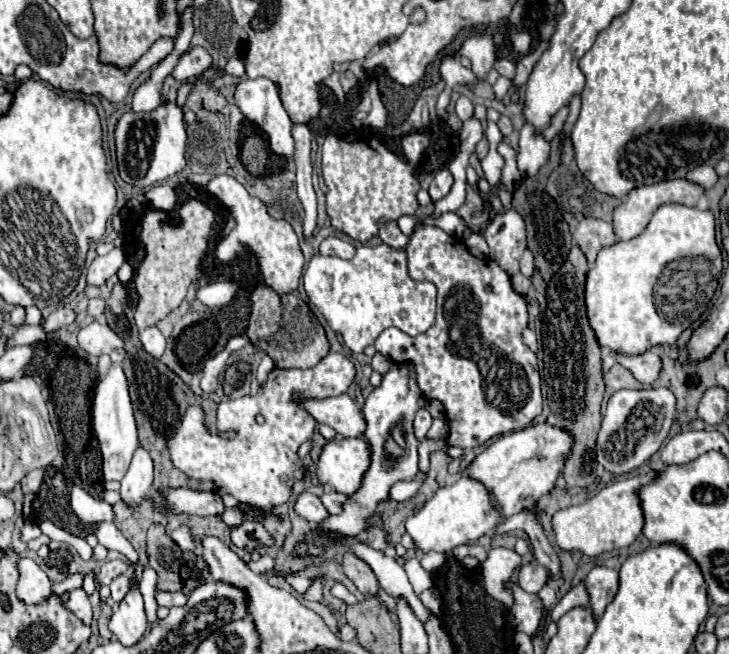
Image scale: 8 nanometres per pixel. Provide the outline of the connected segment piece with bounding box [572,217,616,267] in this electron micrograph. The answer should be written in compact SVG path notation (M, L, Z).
M584 217L578 223L572 237L574 237L574 243L584 251L590 267L596 261L596 255L602 247L608 247L608 245L616 243L612 225L602 221L602 219L594 219L594 217Z

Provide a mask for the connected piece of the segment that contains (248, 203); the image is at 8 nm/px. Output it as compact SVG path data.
M216 175L206 183L206 189L216 195L220 201L232 211L236 219L236 229L232 229L230 235L219 235L216 240L216 257L220 261L232 261L246 251L252 251L258 257L258 267L262 273L262 279L266 285L270 285L276 293L292 293L296 291L300 277L302 277L302 267L304 267L304 253L300 249L298 237L292 231L292 227L286 221L276 221L268 215L266 205L248 195L246 189L230 175Z

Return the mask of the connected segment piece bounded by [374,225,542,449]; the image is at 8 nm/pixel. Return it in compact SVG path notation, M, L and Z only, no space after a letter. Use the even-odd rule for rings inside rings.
M414 227L406 253L412 279L432 281L438 287L436 323L418 337L410 337L394 327L384 329L374 343L376 351L390 357L394 363L412 363L416 367L416 381L424 397L444 405L444 415L450 427L446 439L448 447L472 449L492 437L528 427L542 413L538 359L536 353L522 343L520 333L528 325L528 309L524 297L512 289L506 271L488 257L474 257L460 239L446 235L440 227Z

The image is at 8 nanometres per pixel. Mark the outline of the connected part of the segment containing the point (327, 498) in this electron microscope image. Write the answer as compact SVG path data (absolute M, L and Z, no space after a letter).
M332 489L324 491L324 495L320 497L320 501L324 503L324 507L328 509L328 513L340 513L342 511L342 501L344 501L344 495L342 493L336 493Z

